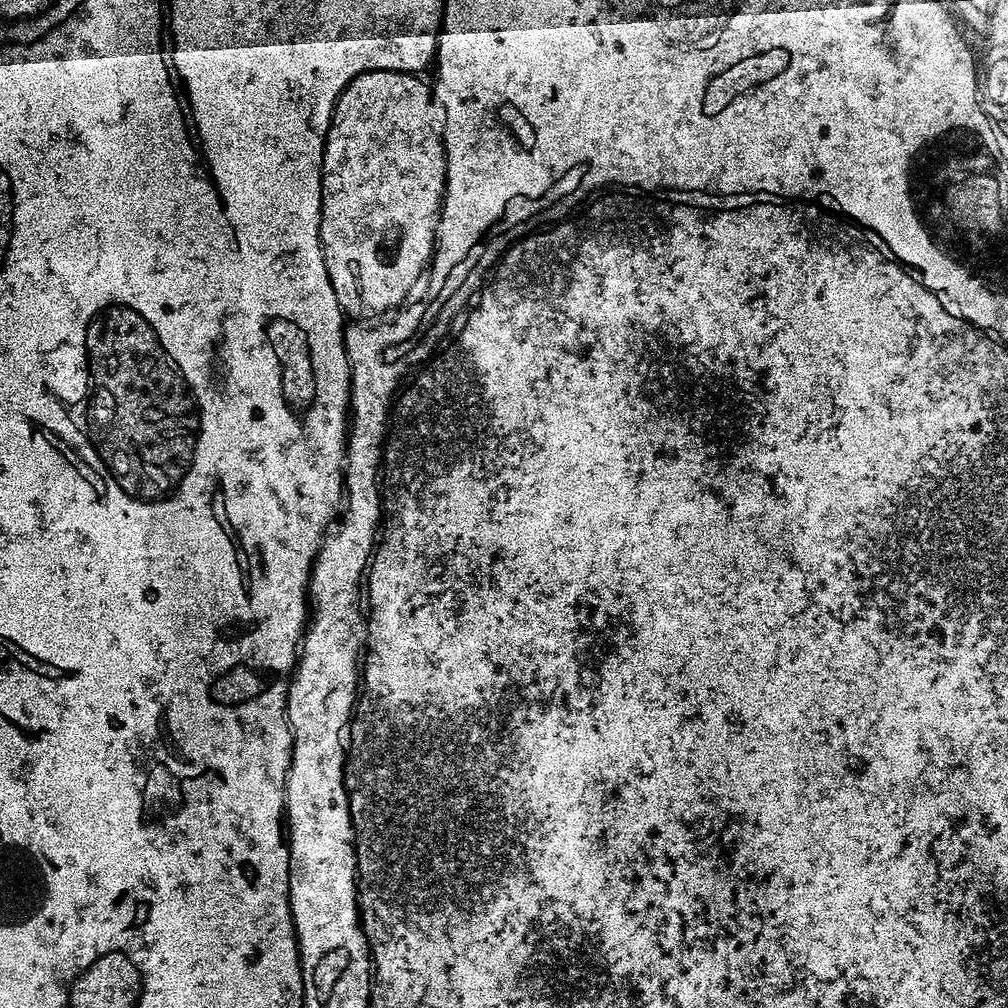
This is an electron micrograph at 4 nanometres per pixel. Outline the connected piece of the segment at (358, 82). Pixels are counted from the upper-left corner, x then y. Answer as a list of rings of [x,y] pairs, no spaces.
[[[379,68],[373,72],[358,74],[342,90],[332,112],[332,121],[328,127],[328,137],[322,158],[320,171],[320,245],[324,251],[326,270],[330,286],[338,298],[345,317],[380,316],[383,312],[391,313],[405,303],[416,283],[429,271],[436,247],[436,225],[440,222],[440,205],[444,203],[444,179],[446,178],[446,158],[444,157],[444,138],[441,129],[432,121],[434,92],[420,81],[419,75],[411,72],[393,72],[391,68]]]

